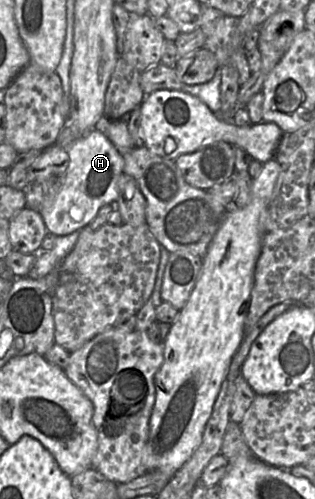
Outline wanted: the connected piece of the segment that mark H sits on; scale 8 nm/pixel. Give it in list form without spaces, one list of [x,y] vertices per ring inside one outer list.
[[[97,129],[90,130],[65,149],[69,154],[69,164],[64,184],[53,204],[40,211],[47,231],[56,236],[81,230],[88,226],[103,205],[115,204],[118,198],[118,179],[124,173],[125,165],[123,155]]]

